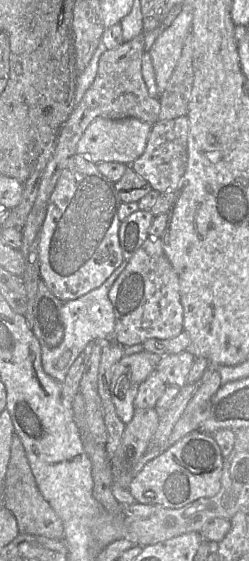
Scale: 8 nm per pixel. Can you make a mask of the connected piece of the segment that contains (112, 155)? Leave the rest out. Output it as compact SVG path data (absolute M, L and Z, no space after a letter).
M96 118L79 140L77 154L88 157L94 163L120 162L131 165L145 151L152 126L137 118Z

